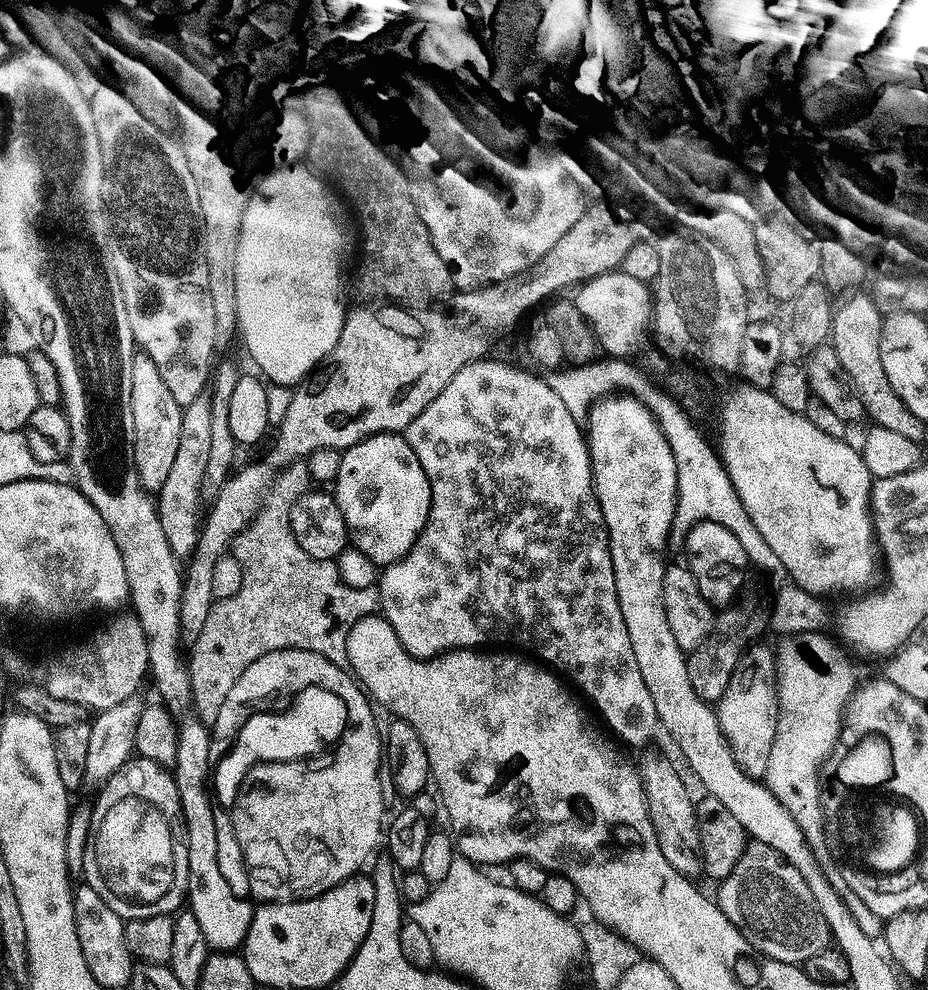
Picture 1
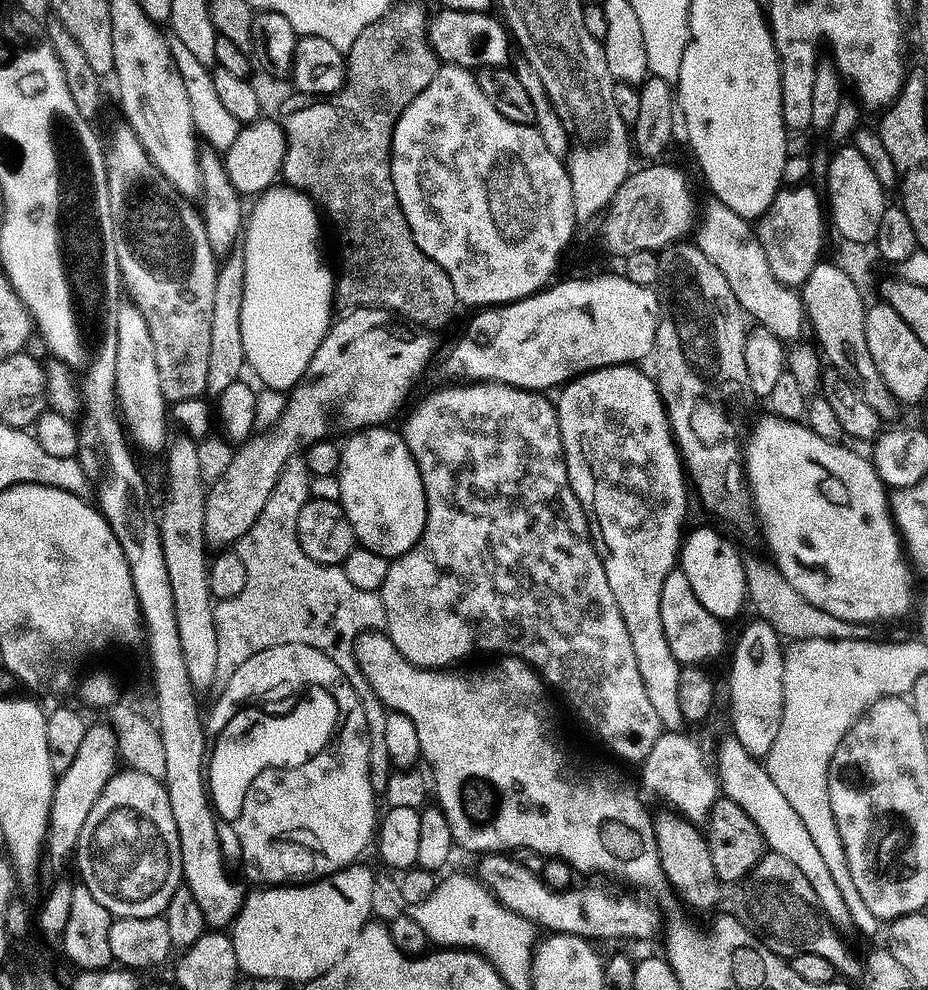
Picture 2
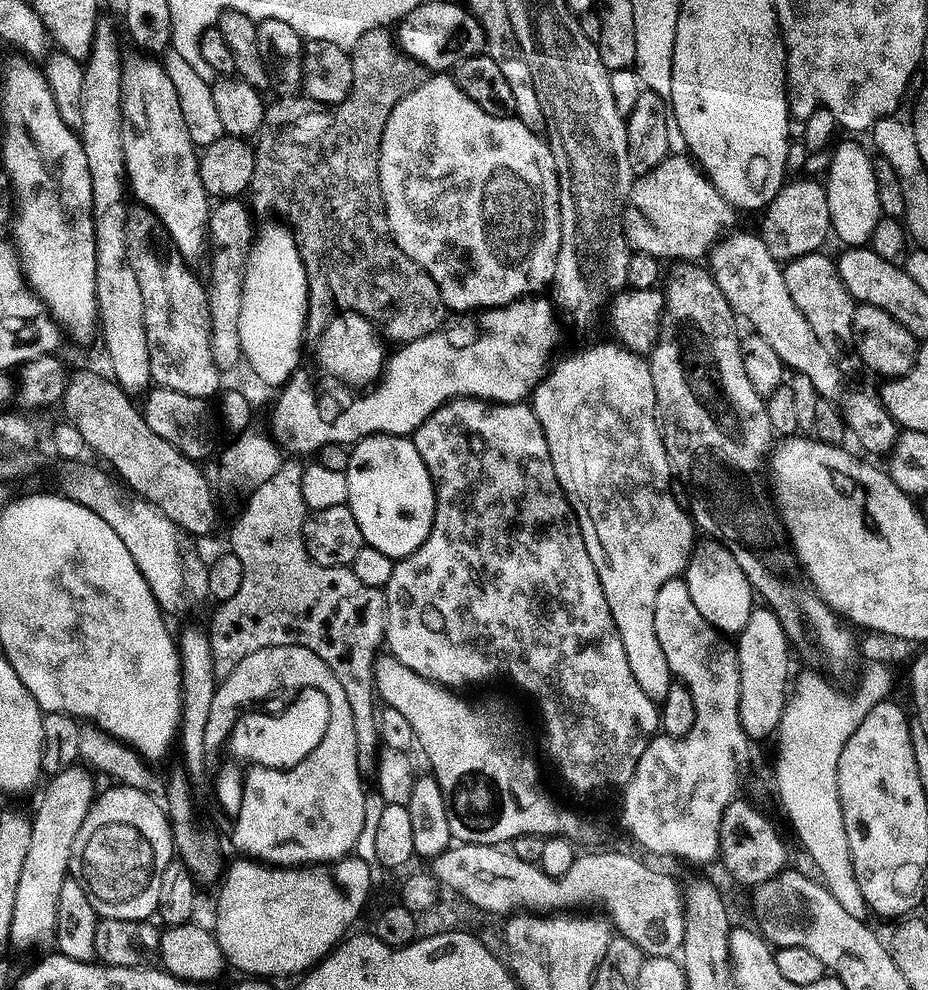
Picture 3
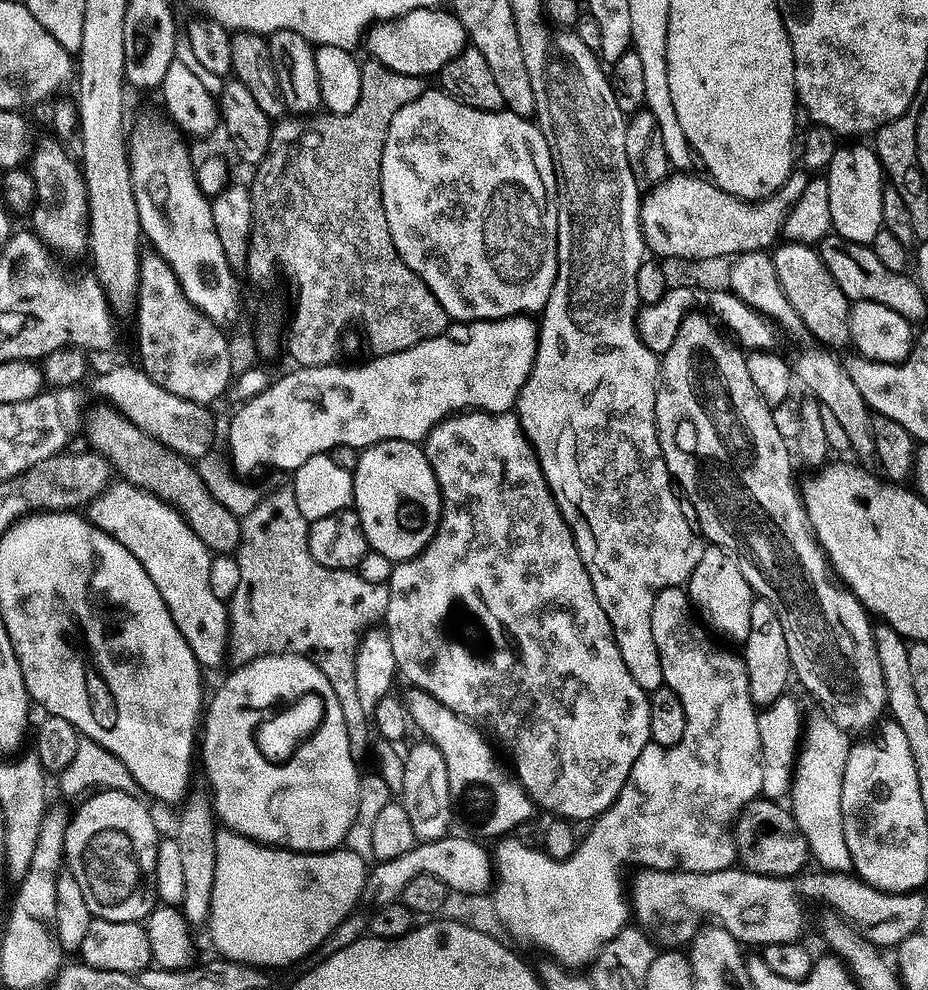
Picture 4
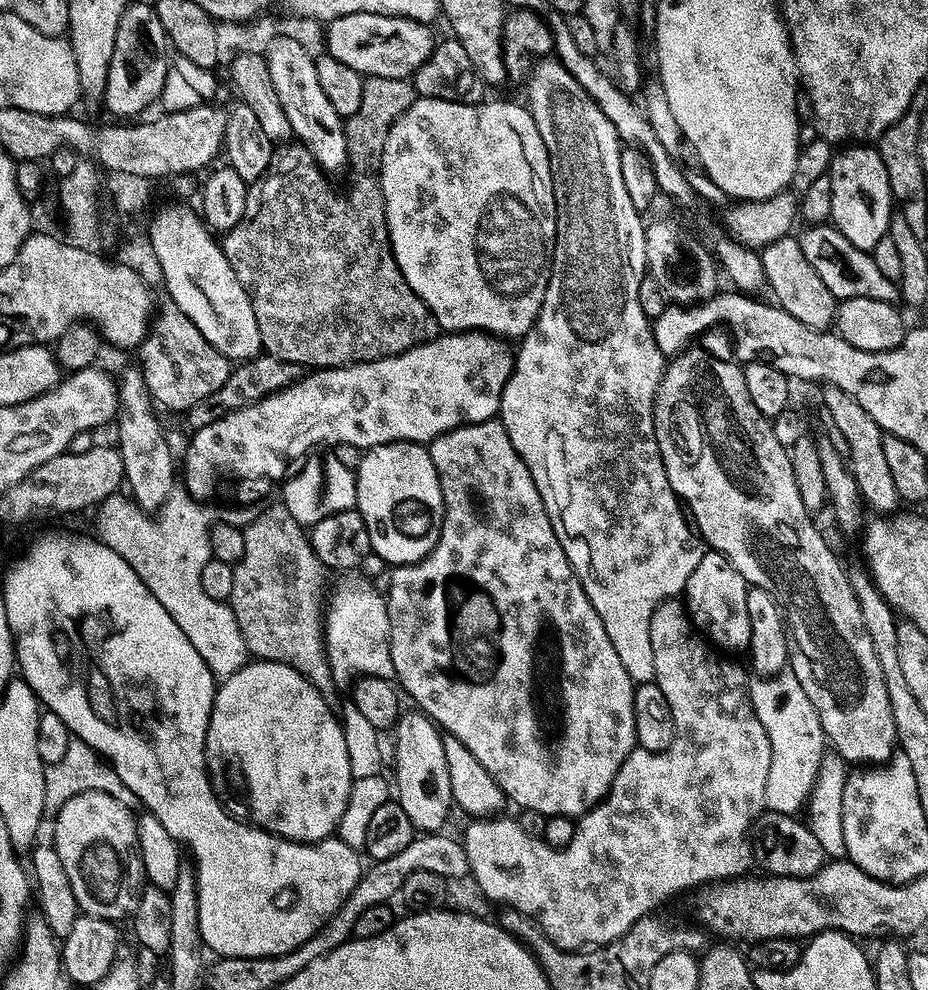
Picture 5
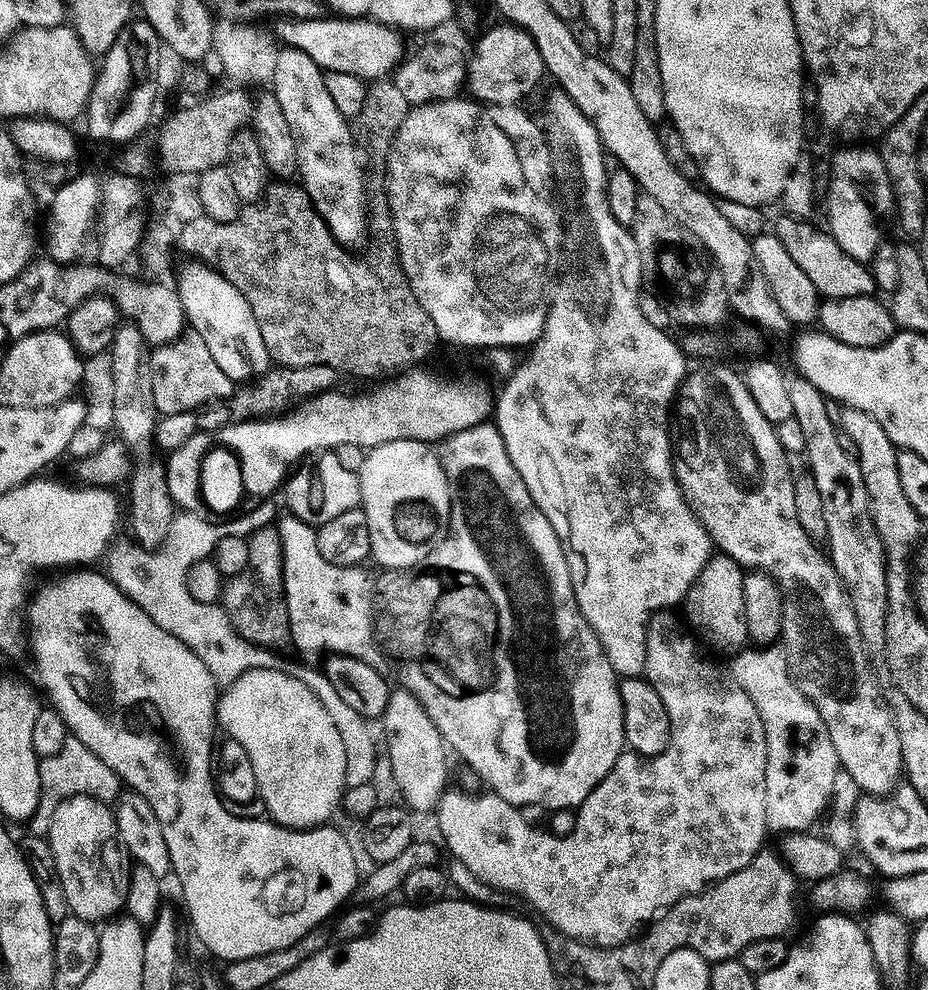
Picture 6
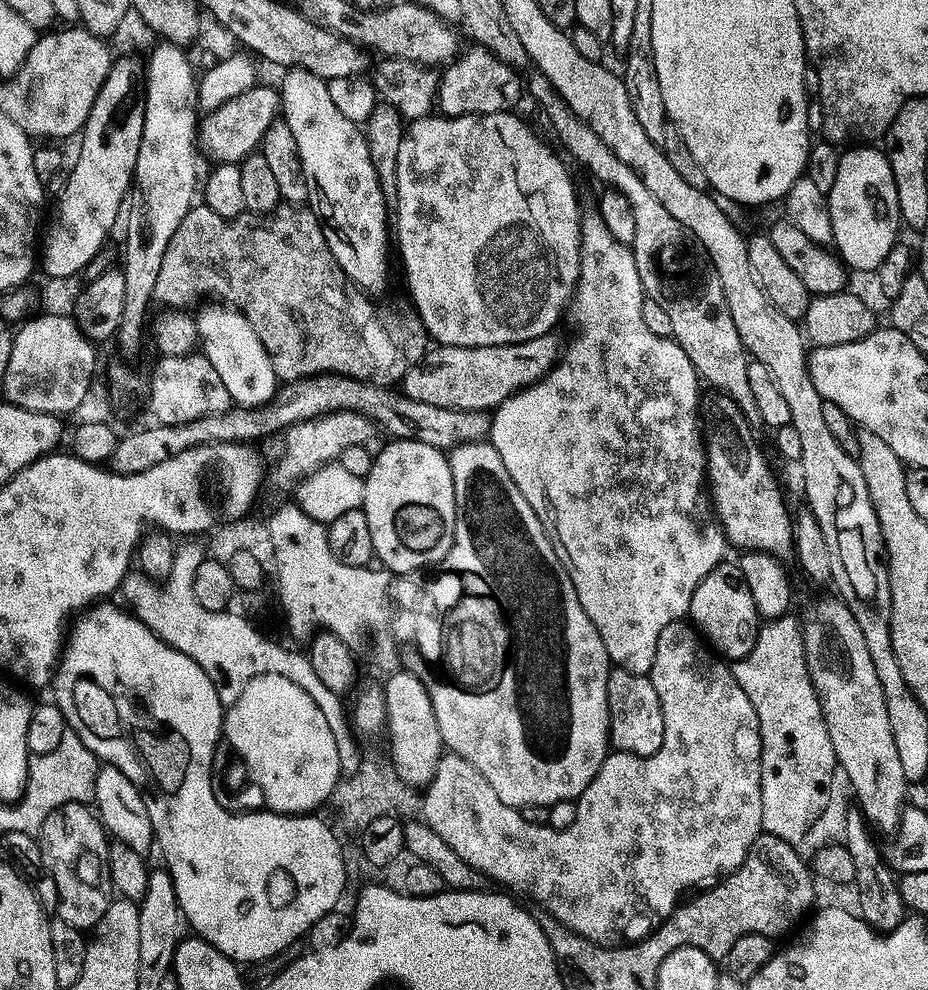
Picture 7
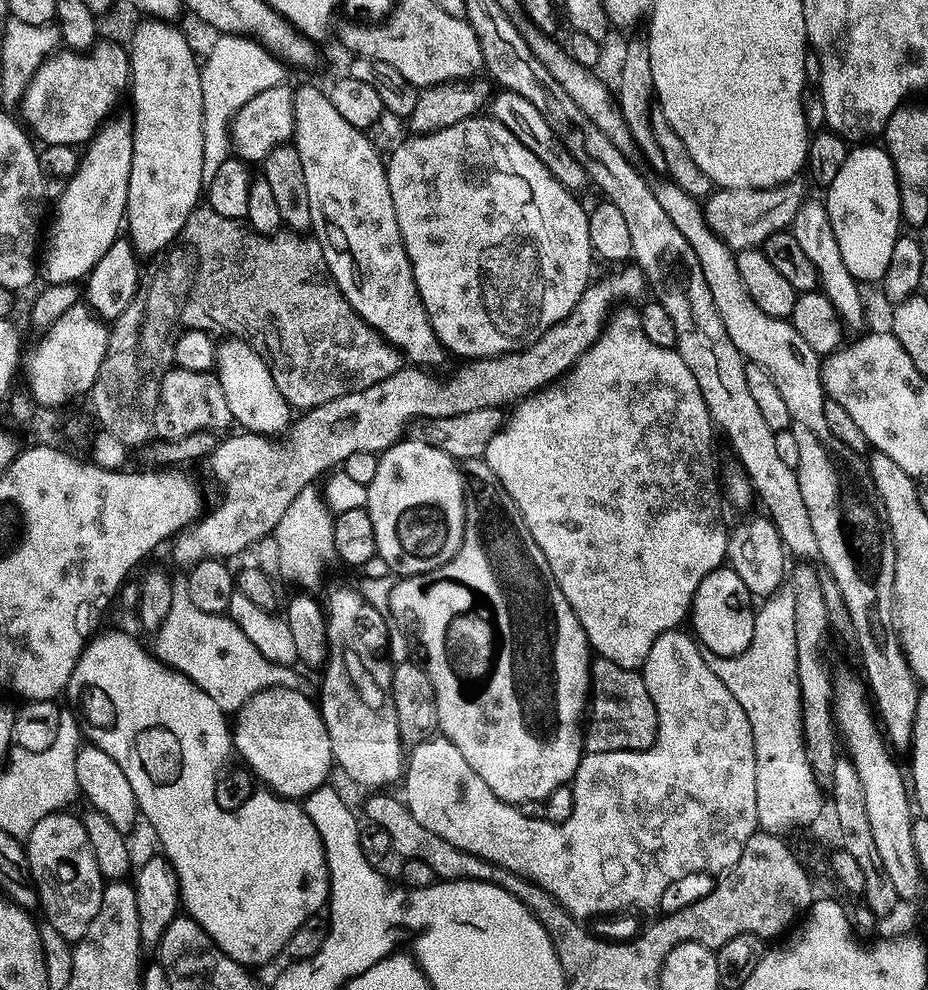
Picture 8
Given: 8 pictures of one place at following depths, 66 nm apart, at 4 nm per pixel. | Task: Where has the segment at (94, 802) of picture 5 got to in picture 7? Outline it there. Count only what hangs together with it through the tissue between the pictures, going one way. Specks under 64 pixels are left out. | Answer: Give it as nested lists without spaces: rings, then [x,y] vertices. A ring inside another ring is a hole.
[[[82,804],[62,806],[50,814],[38,839],[42,864],[52,871],[52,880],[60,891],[59,919],[81,930],[95,930],[114,899],[108,865],[110,836],[99,815],[91,807]]]

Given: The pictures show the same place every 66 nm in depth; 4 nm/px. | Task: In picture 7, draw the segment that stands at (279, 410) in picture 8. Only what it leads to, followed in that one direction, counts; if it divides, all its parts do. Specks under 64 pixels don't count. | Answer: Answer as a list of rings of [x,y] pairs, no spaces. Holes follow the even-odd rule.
[[[212,302],[204,307],[199,309],[200,316],[195,317],[202,352],[208,357],[210,366],[218,370],[222,386],[230,390],[233,405],[237,408],[260,409],[271,403],[276,399],[278,391],[276,371],[271,354],[266,346],[262,346],[262,338],[254,334],[254,326],[250,326],[240,309],[223,302]],[[208,306],[209,308],[204,308]]]

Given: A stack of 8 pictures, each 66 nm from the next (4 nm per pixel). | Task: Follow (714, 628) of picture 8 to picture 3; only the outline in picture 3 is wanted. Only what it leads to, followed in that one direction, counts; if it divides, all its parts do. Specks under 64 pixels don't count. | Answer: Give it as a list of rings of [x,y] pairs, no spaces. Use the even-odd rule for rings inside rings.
[[[697,543],[688,564],[686,579],[690,586],[690,598],[694,598],[694,606],[698,606],[702,618],[706,618],[710,626],[714,626],[728,638],[739,637],[746,630],[754,607],[752,583],[746,578],[746,574],[742,574],[742,566],[738,566],[738,558],[730,554],[727,544]]]

